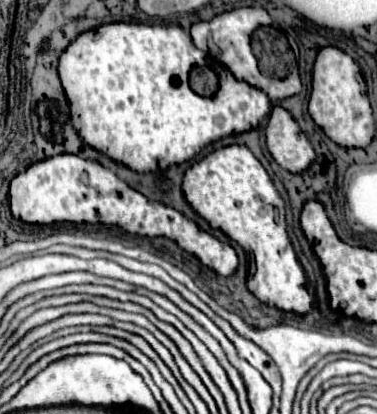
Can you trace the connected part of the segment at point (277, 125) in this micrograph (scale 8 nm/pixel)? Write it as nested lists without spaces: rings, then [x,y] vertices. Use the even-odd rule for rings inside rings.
[[[281,106],[273,108],[265,130],[265,138],[267,150],[271,152],[275,162],[293,174],[303,172],[317,158],[307,136],[299,130],[293,116]]]

